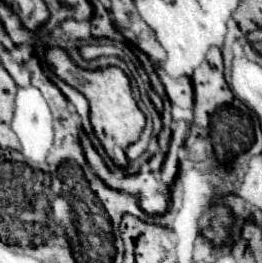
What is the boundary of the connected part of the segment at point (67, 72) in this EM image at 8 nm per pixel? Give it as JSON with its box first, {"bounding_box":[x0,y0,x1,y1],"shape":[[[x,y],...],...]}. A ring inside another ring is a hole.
{"bounding_box":[45,46,145,168],"shape":[[[59,46],[47,48],[45,58],[53,66],[55,74],[61,80],[65,80],[69,86],[77,88],[89,100],[91,124],[93,124],[93,130],[95,130],[97,138],[101,140],[107,154],[115,160],[115,164],[125,168],[129,164],[129,160],[125,156],[125,148],[139,138],[139,134],[141,134],[141,130],[145,126],[145,116],[143,116],[143,112],[139,110],[139,106],[137,106],[137,102],[133,98],[129,78],[125,76],[125,72],[121,68],[117,68],[117,66],[107,66],[107,68],[97,68],[97,70],[79,68],[71,60],[67,50],[63,50]]]}

